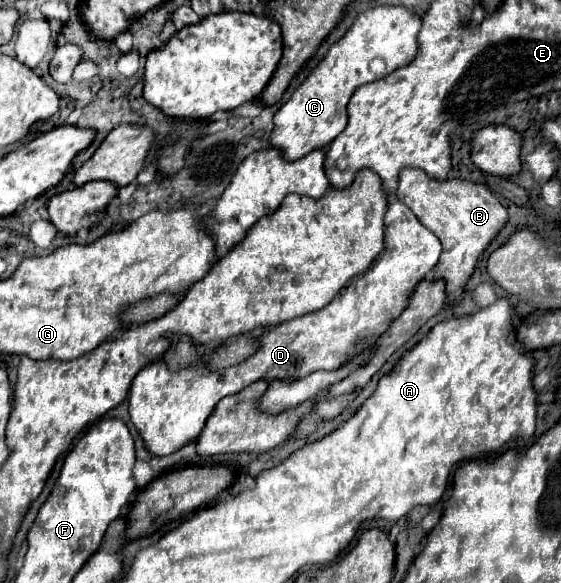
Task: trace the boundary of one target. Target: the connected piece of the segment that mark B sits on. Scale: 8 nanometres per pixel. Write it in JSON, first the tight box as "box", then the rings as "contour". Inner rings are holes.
{"box":[396,168,508,300],"contour":[[[402,168],[398,176],[396,198],[404,202],[416,218],[432,230],[442,242],[442,256],[434,268],[436,276],[446,280],[448,300],[458,300],[470,274],[474,272],[478,256],[488,248],[488,244],[496,238],[502,226],[508,220],[506,208],[500,200],[484,186],[470,180],[448,178],[448,180],[432,180],[420,168]]]}

